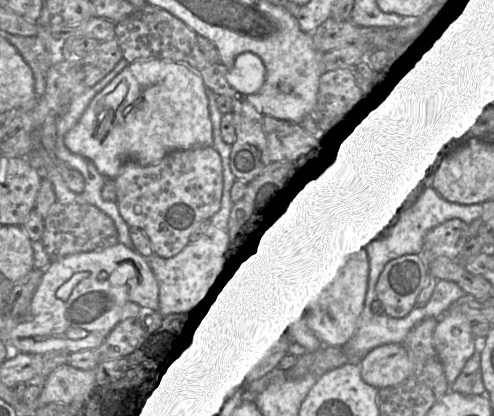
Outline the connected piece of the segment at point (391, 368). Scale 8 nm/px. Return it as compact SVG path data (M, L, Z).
M396 343L372 349L359 361L359 365L363 381L377 389L402 383L414 369L406 348Z

